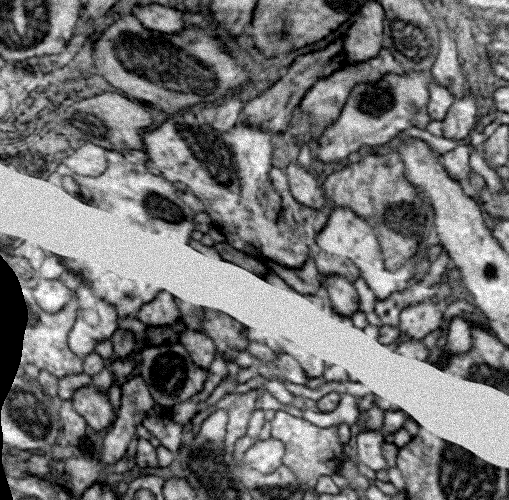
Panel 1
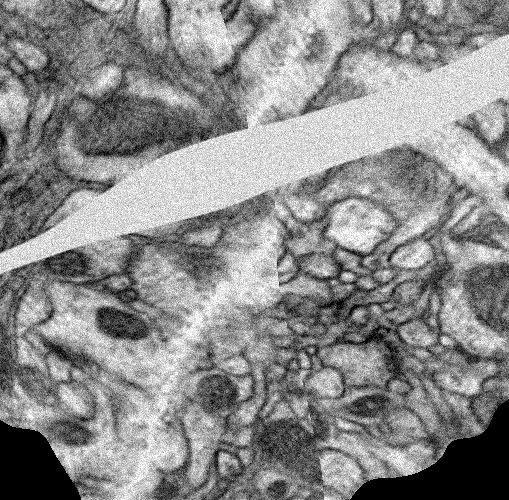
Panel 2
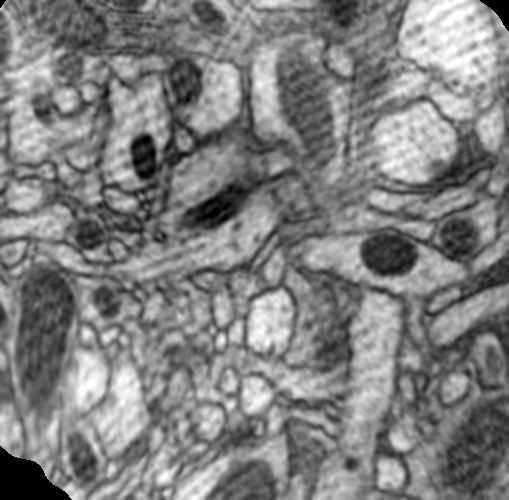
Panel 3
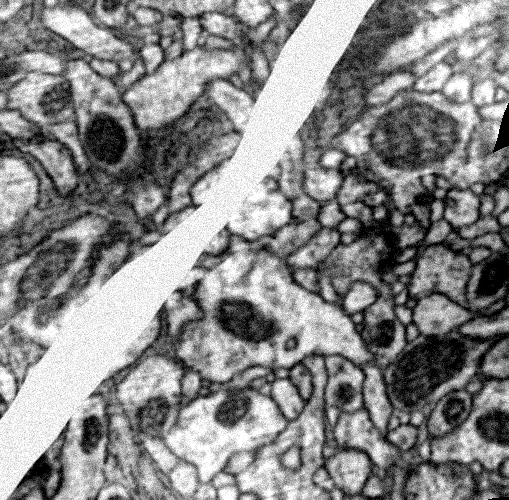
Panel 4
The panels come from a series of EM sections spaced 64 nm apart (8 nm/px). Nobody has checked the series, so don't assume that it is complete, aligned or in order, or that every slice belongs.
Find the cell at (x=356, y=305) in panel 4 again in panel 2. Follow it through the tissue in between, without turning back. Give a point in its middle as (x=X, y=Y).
(x=300, y=329)

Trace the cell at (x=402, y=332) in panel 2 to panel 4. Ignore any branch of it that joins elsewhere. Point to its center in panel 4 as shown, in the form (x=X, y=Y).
(x=462, y=207)

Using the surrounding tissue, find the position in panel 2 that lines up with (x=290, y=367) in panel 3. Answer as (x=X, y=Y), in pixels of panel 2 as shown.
(x=408, y=217)

